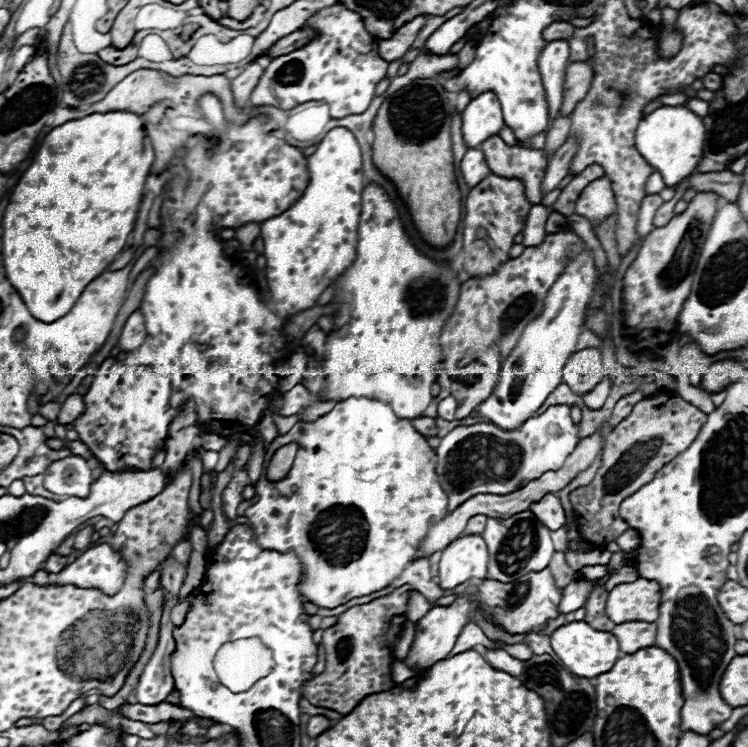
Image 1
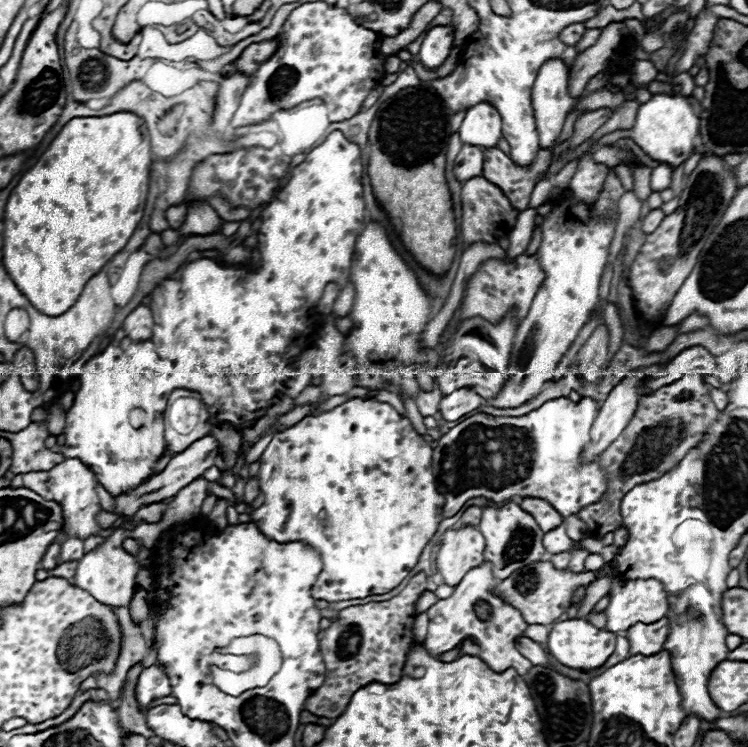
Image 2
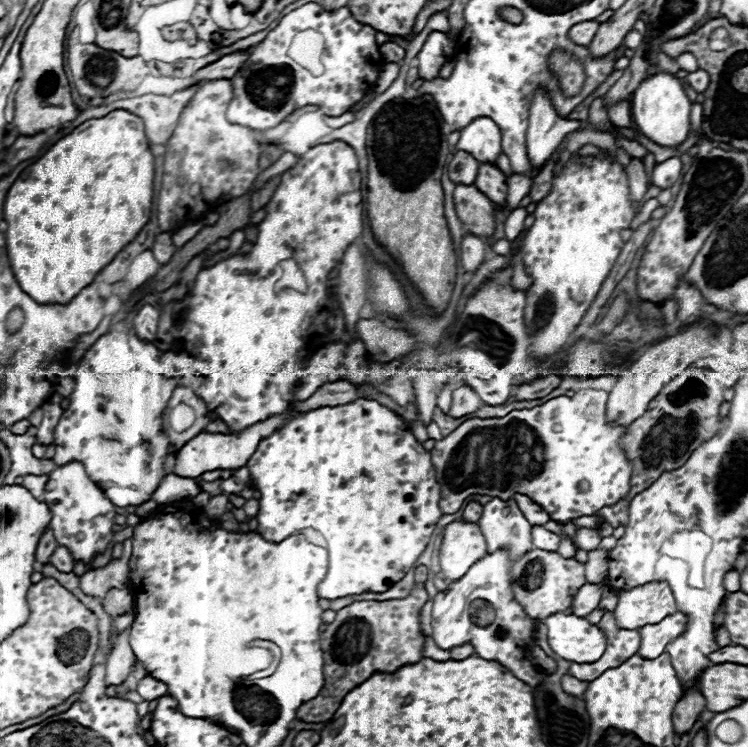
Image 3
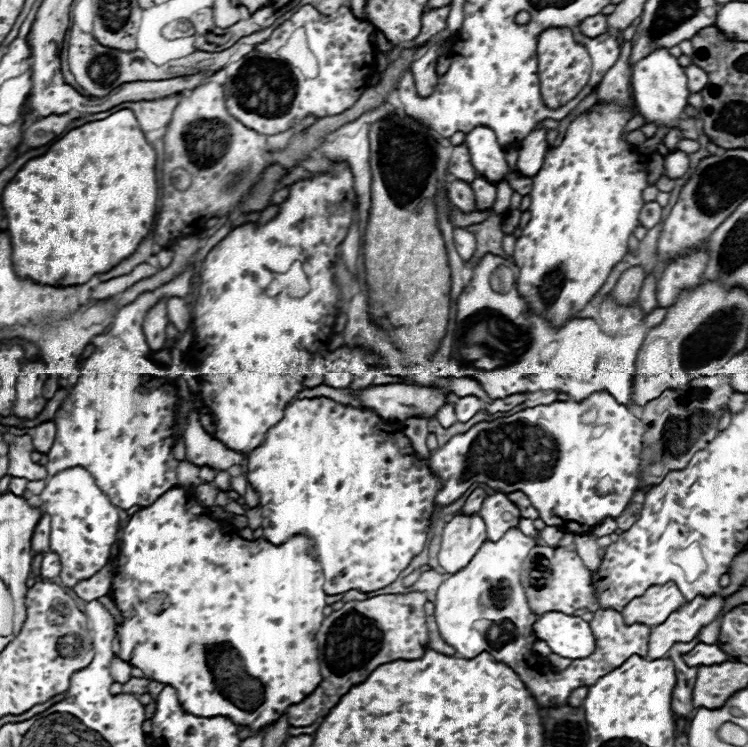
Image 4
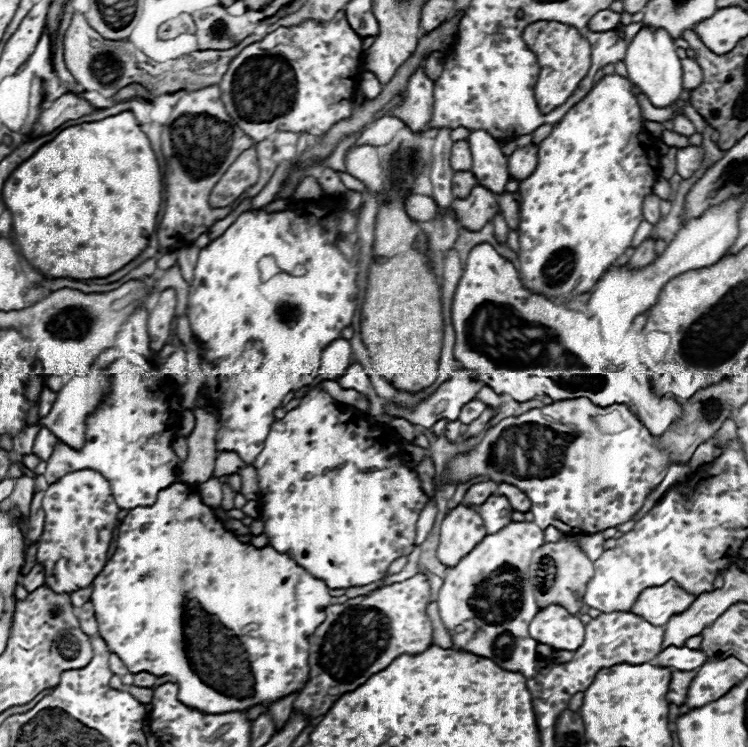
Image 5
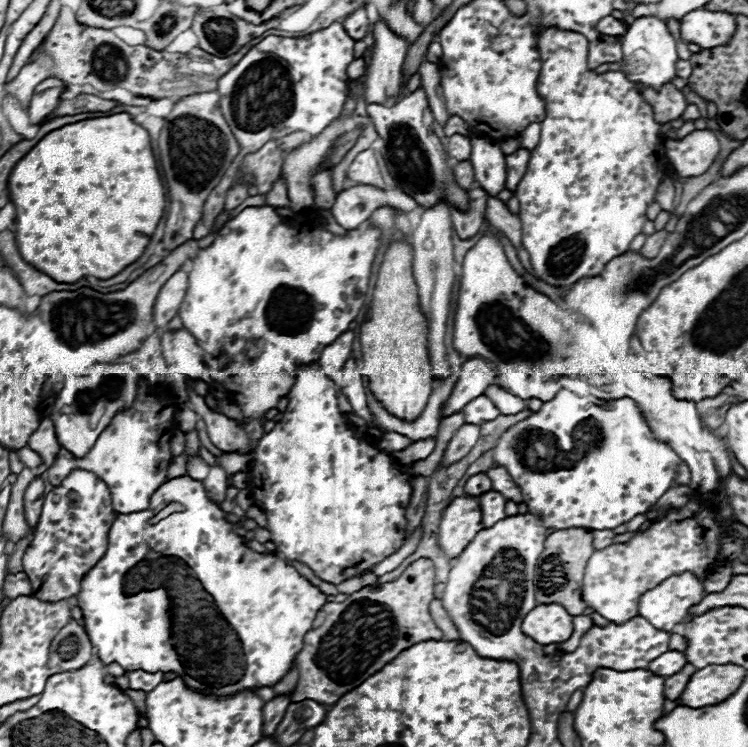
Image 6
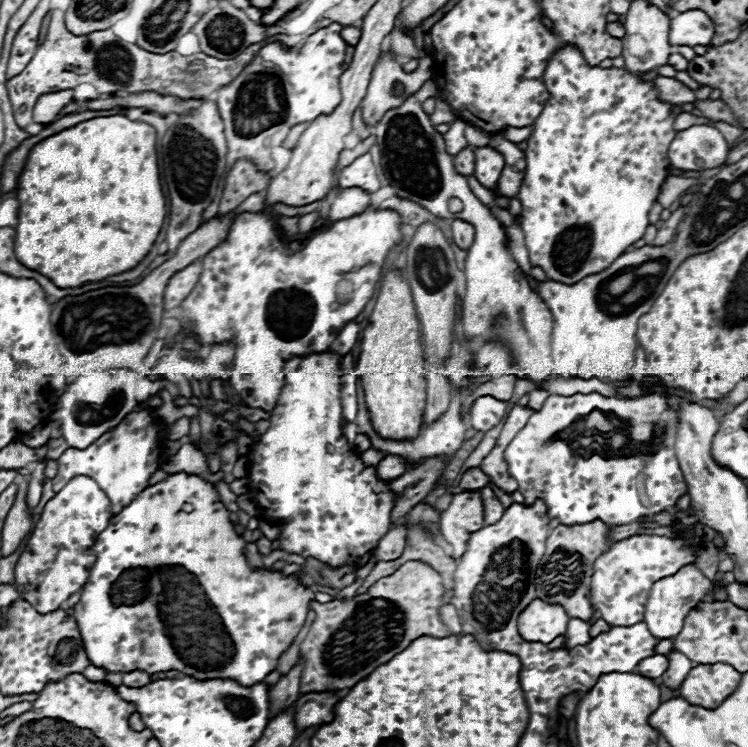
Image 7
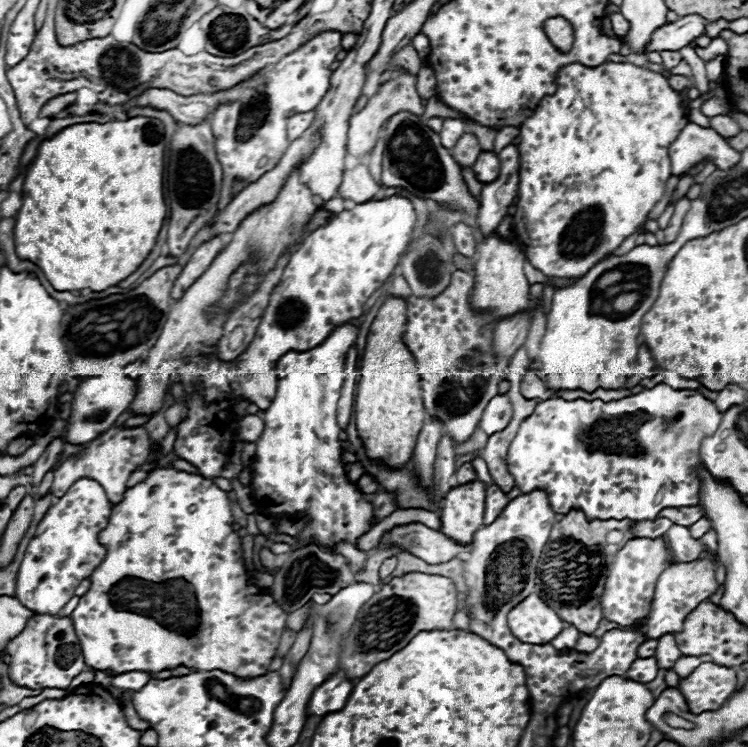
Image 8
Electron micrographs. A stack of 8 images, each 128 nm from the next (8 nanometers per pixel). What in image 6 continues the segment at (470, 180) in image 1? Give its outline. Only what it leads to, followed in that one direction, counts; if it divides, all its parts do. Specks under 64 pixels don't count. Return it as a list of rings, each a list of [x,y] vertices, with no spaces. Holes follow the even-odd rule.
[[[454,134],[446,140],[446,154],[458,162],[464,162],[470,158],[470,140],[466,136]]]

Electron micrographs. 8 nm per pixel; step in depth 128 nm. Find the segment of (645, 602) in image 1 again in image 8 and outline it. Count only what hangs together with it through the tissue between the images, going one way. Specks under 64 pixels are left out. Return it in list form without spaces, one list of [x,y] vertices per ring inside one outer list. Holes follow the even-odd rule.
[[[692,560],[692,562],[680,562],[672,568],[664,570],[656,582],[656,592],[652,598],[652,608],[646,622],[646,634],[648,638],[660,638],[664,634],[676,634],[682,630],[682,624],[686,616],[702,602],[708,600],[716,590],[718,582],[714,578],[716,566],[710,560]]]

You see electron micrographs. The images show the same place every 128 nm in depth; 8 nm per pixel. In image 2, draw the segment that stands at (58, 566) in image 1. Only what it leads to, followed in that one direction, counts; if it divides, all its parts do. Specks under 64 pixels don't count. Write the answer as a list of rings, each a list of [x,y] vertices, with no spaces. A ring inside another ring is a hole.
[[[54,542],[54,544],[46,550],[40,566],[42,566],[44,570],[52,570],[52,568],[56,568],[58,564],[60,564],[60,544]]]

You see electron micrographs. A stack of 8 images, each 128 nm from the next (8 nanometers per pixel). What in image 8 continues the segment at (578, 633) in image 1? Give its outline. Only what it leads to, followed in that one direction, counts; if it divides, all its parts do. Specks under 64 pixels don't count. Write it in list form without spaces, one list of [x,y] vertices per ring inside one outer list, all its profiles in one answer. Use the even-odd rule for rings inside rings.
[[[536,594],[528,596],[508,614],[508,626],[512,634],[526,644],[548,644],[568,624],[544,604]]]

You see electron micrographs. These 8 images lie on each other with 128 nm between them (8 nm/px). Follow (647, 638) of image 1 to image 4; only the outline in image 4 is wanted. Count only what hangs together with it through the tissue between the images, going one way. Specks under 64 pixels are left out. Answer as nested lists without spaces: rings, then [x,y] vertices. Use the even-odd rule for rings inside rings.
[[[696,596],[692,602],[684,604],[680,612],[672,612],[664,624],[652,628],[648,638],[648,654],[646,658],[658,660],[664,658],[666,652],[676,642],[690,642],[700,628],[710,624],[722,610],[724,600],[720,596],[702,598]]]

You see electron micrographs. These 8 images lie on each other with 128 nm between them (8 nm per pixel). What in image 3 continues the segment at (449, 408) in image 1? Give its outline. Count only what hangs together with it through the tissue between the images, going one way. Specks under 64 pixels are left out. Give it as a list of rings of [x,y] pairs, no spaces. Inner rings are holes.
[[[460,386],[452,392],[452,404],[450,404],[450,410],[448,414],[452,418],[462,418],[462,416],[468,416],[472,412],[476,412],[484,402],[480,400],[480,396],[468,388],[468,386]]]

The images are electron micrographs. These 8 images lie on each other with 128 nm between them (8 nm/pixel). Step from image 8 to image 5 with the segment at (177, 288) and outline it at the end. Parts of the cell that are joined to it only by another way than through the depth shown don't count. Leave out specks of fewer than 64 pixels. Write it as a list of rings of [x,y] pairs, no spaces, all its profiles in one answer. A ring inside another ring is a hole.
[[[166,288],[158,294],[156,306],[148,314],[148,336],[150,336],[150,348],[158,352],[164,344],[168,344],[170,338],[170,324],[174,318],[176,308],[176,292],[174,288]]]

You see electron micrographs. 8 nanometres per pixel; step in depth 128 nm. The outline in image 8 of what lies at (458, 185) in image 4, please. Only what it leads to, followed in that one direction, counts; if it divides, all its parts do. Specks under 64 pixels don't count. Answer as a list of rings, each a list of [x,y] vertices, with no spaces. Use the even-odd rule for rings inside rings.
[[[464,134],[458,140],[458,144],[454,146],[452,156],[454,156],[454,160],[456,160],[456,164],[460,168],[468,168],[468,166],[472,166],[476,162],[476,158],[478,158],[480,152],[482,152],[482,148],[478,146],[476,136],[474,134]]]

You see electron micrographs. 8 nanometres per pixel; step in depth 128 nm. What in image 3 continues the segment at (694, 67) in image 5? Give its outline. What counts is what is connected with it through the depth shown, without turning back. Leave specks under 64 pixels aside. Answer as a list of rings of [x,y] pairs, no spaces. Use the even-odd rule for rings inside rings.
[[[696,70],[696,72],[690,72],[686,76],[686,82],[696,90],[696,92],[704,92],[708,88],[708,82],[710,82],[710,76],[708,72],[704,70]]]

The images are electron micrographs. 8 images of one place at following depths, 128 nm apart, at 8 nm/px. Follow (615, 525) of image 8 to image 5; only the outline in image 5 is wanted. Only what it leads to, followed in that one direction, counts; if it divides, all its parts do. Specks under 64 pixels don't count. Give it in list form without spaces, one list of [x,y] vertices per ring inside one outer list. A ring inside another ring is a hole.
[[[564,536],[560,542],[548,542],[540,546],[532,554],[532,586],[534,586],[534,598],[538,608],[546,608],[550,604],[558,604],[566,608],[570,614],[578,614],[584,606],[582,596],[586,592],[586,584],[592,578],[592,562],[586,558],[586,554],[576,546],[576,536]]]

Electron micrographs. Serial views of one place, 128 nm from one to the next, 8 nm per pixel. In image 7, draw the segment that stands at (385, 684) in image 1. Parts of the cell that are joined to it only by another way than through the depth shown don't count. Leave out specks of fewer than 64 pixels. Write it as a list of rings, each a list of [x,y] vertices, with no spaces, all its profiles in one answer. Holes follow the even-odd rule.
[[[410,560],[392,576],[378,580],[364,594],[340,602],[312,602],[316,620],[300,644],[304,672],[300,676],[300,694],[336,692],[352,688],[380,664],[402,652],[420,636],[444,638],[450,630],[440,622],[438,608],[444,604],[444,586],[440,574],[424,562]]]

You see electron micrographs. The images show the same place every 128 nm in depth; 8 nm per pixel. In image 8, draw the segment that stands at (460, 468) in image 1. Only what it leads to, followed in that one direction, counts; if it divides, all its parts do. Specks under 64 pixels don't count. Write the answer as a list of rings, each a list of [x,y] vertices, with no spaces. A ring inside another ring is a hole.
[[[658,384],[650,390],[642,390],[640,394],[634,396],[626,396],[620,400],[612,400],[612,402],[602,402],[600,398],[596,400],[562,400],[562,398],[550,398],[550,400],[542,400],[536,404],[536,410],[532,412],[532,416],[528,416],[524,420],[524,424],[520,424],[520,432],[516,434],[516,440],[512,440],[510,450],[508,450],[508,472],[512,474],[512,478],[516,480],[516,486],[522,490],[522,494],[528,494],[532,490],[544,490],[548,494],[548,502],[552,506],[552,510],[556,514],[568,514],[570,510],[582,510],[584,516],[588,520],[654,520],[660,510],[664,508],[680,508],[680,506],[696,506],[698,504],[698,476],[694,466],[698,464],[698,450],[700,450],[700,442],[706,436],[712,436],[716,432],[716,426],[720,424],[722,412],[716,410],[714,402],[706,400],[702,394],[692,394],[686,396],[686,390],[674,390],[668,384]]]

